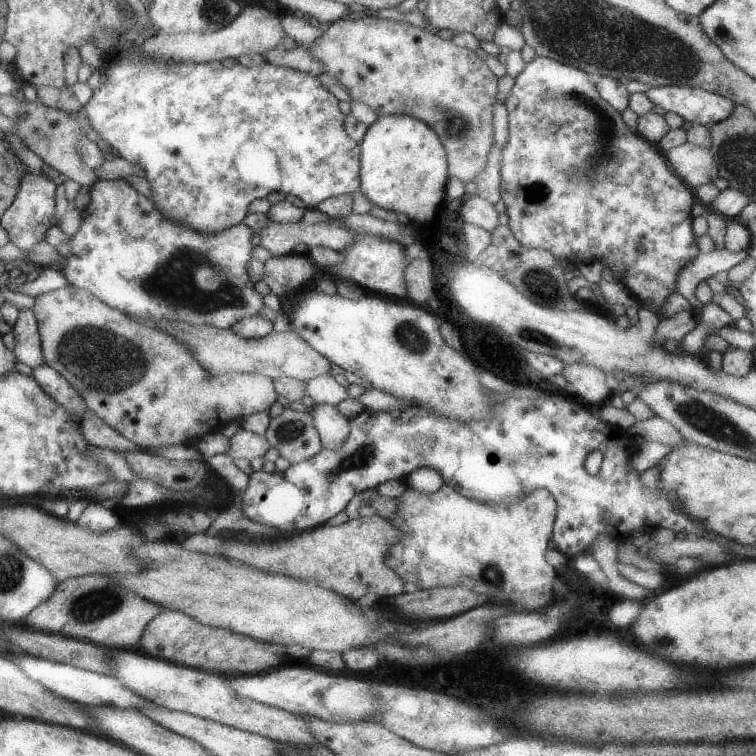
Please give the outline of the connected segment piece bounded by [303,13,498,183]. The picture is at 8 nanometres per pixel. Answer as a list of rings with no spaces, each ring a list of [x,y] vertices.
[[[367,13],[363,18],[359,19],[337,19],[333,21],[327,30],[323,31],[317,38],[311,42],[303,44],[308,49],[308,53],[314,59],[320,61],[323,67],[323,73],[337,79],[341,86],[348,90],[349,96],[353,101],[363,103],[365,106],[372,108],[378,116],[383,115],[407,115],[411,118],[424,122],[440,140],[440,143],[445,149],[447,174],[449,178],[457,178],[461,182],[473,182],[474,178],[485,168],[487,155],[490,151],[490,146],[493,144],[493,127],[492,127],[492,108],[498,100],[495,97],[497,94],[497,77],[489,70],[483,59],[479,59],[473,51],[457,46],[452,40],[444,40],[436,33],[433,34],[429,30],[421,29],[406,22],[395,22],[389,19],[374,18],[373,15]]]

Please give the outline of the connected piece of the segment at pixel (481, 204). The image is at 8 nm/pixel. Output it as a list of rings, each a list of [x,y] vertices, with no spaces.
[[[464,196],[457,212],[465,223],[471,223],[491,232],[497,228],[497,212],[490,202],[479,196]]]

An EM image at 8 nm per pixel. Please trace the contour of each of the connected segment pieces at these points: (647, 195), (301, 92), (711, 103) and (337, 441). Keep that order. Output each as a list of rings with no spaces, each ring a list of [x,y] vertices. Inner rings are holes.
[[[536,56],[524,64],[523,70],[514,78],[506,100],[503,101],[508,114],[508,139],[501,153],[500,160],[500,199],[505,205],[508,216],[508,227],[511,229],[517,242],[528,249],[543,249],[550,252],[558,260],[565,260],[577,266],[599,261],[604,267],[613,266],[615,263],[623,263],[626,273],[621,280],[630,293],[637,298],[643,308],[654,308],[654,312],[660,311],[665,298],[676,290],[677,273],[683,266],[689,264],[700,252],[695,243],[696,236],[692,231],[690,210],[695,201],[691,189],[669,168],[666,158],[656,145],[643,140],[637,132],[630,133],[629,126],[622,119],[623,113],[619,113],[613,106],[607,105],[599,96],[596,86],[589,81],[589,76],[584,70],[555,62],[547,57]],[[639,244],[643,250],[637,250]]]
[[[138,46],[129,49],[119,49],[115,50],[113,53],[106,54],[107,62],[104,64],[104,75],[105,75],[105,84],[99,88],[99,90],[93,91],[92,97],[89,101],[82,106],[83,113],[85,114],[90,127],[99,134],[100,138],[105,140],[111,148],[117,150],[117,154],[119,157],[124,158],[127,162],[138,166],[141,170],[143,170],[145,174],[145,178],[151,187],[153,196],[148,198],[150,201],[154,202],[156,209],[161,211],[167,218],[170,218],[170,221],[178,222],[178,225],[186,226],[186,229],[195,229],[198,233],[216,233],[224,228],[228,228],[228,226],[236,225],[237,223],[241,223],[245,215],[247,214],[247,206],[252,200],[255,198],[263,198],[267,196],[270,192],[283,192],[285,196],[287,194],[291,194],[291,196],[295,196],[295,198],[299,198],[301,202],[305,205],[307,209],[313,209],[314,206],[325,200],[329,197],[336,197],[339,195],[348,195],[352,194],[354,191],[359,190],[360,182],[358,179],[358,170],[360,169],[360,160],[359,160],[359,144],[357,144],[354,140],[351,140],[350,136],[347,136],[347,133],[344,129],[344,114],[341,112],[341,109],[338,107],[339,101],[328,91],[325,90],[325,87],[318,81],[317,77],[313,75],[308,75],[305,73],[300,73],[294,71],[290,68],[273,66],[271,63],[263,62],[259,66],[246,67],[240,65],[239,63],[235,63],[231,68],[219,68],[218,70],[213,70],[213,68],[209,67],[207,63],[174,63],[171,65],[170,63],[161,63],[160,61],[155,61],[153,58],[149,59],[146,55],[143,55],[139,50]]]
[[[651,87],[646,93],[653,104],[678,114],[693,125],[709,127],[725,120],[734,109],[728,98],[693,87]]]
[[[314,404],[311,414],[322,446],[334,451],[339,449],[348,437],[348,419],[339,413],[336,405]]]

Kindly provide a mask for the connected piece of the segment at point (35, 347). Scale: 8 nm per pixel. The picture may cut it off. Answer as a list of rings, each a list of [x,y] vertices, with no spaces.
[[[31,309],[18,311],[17,322],[10,330],[15,337],[13,354],[17,361],[34,369],[44,364],[40,336],[34,312]]]

